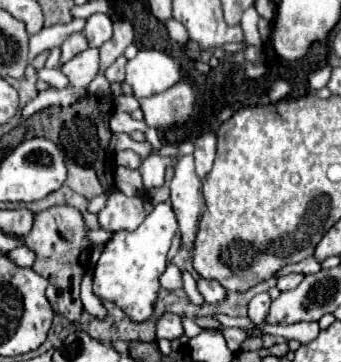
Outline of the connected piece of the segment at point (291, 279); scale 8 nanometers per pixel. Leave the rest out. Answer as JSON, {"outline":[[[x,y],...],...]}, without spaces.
{"outline":[[[287,274],[287,276],[281,276],[279,282],[277,282],[277,288],[279,288],[281,292],[285,292],[285,290],[293,290],[293,288],[299,286],[299,282],[301,282],[303,278],[305,278],[303,274]]]}

